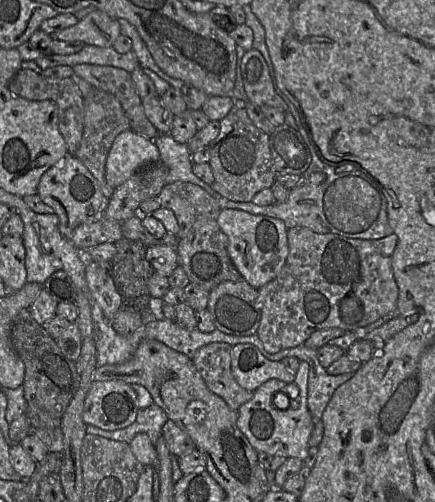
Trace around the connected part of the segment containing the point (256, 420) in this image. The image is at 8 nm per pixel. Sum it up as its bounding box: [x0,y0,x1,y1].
[237,361,315,461]

